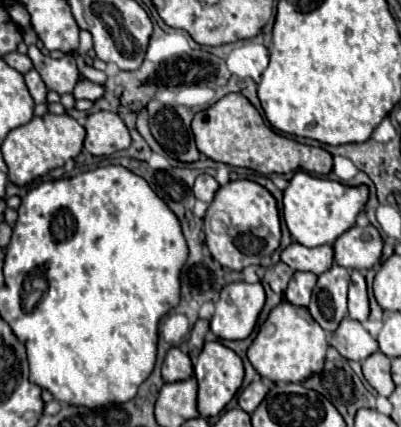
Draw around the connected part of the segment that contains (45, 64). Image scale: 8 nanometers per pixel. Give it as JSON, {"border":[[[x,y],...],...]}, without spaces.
{"border":[[[37,45],[29,47],[29,59],[33,61],[35,69],[39,71],[41,79],[45,81],[47,89],[57,91],[59,95],[71,93],[75,83],[79,81],[79,69],[75,55],[63,55],[61,59],[53,59],[49,55],[43,55]]]}

